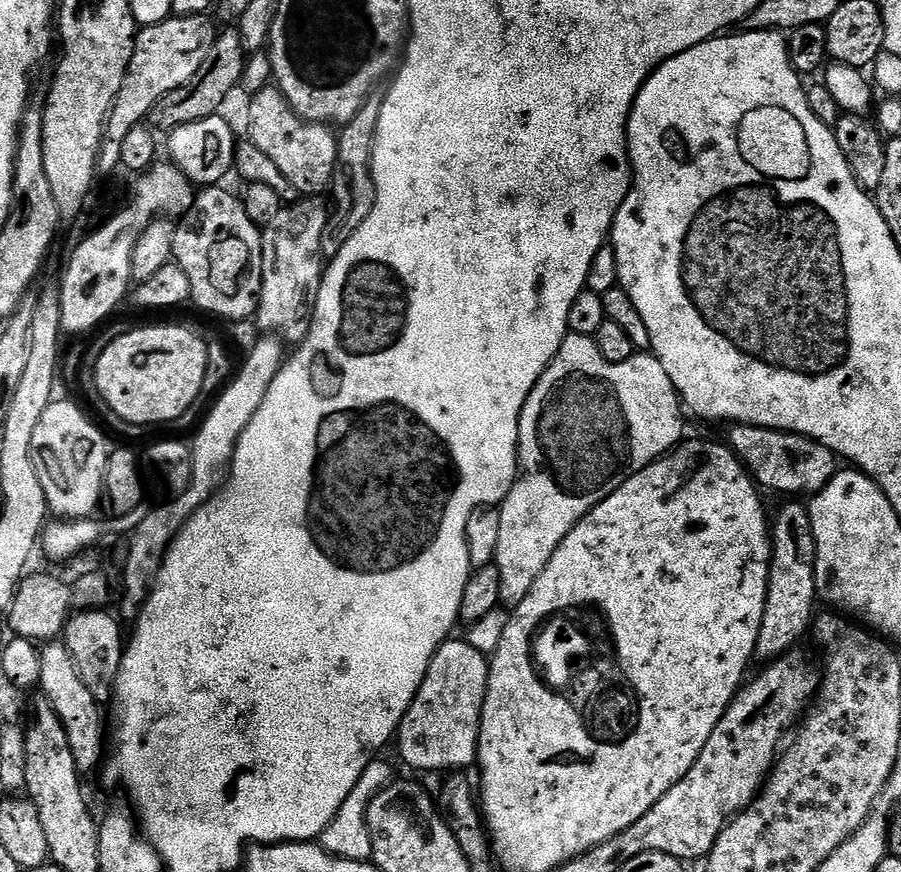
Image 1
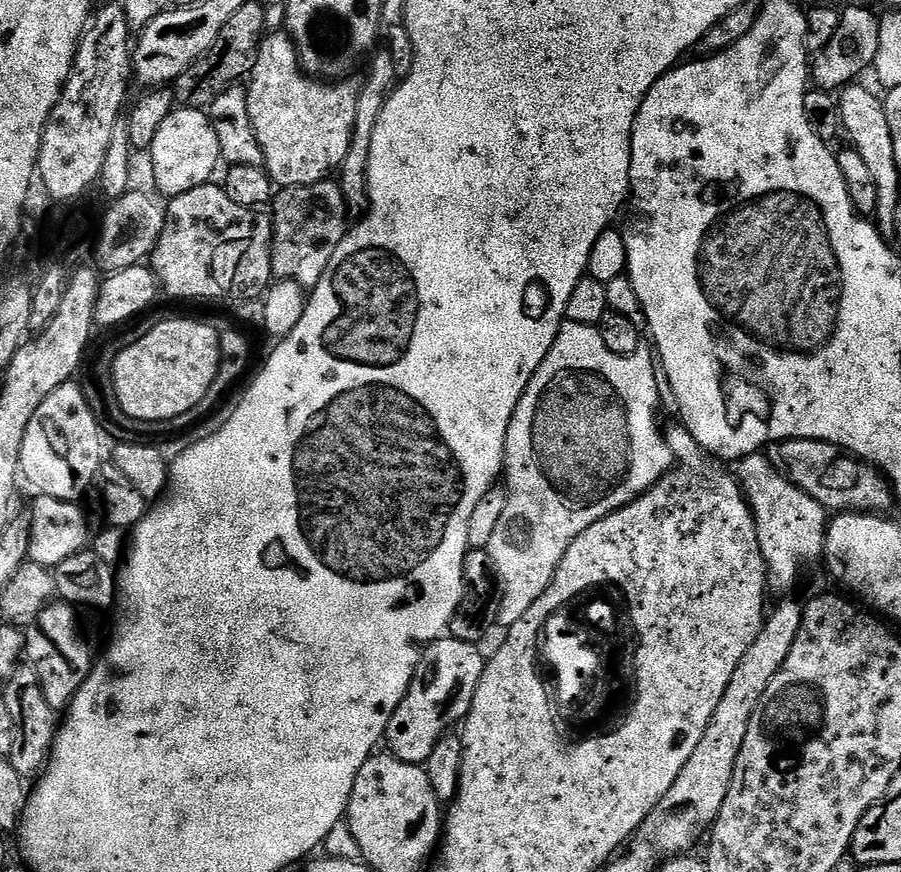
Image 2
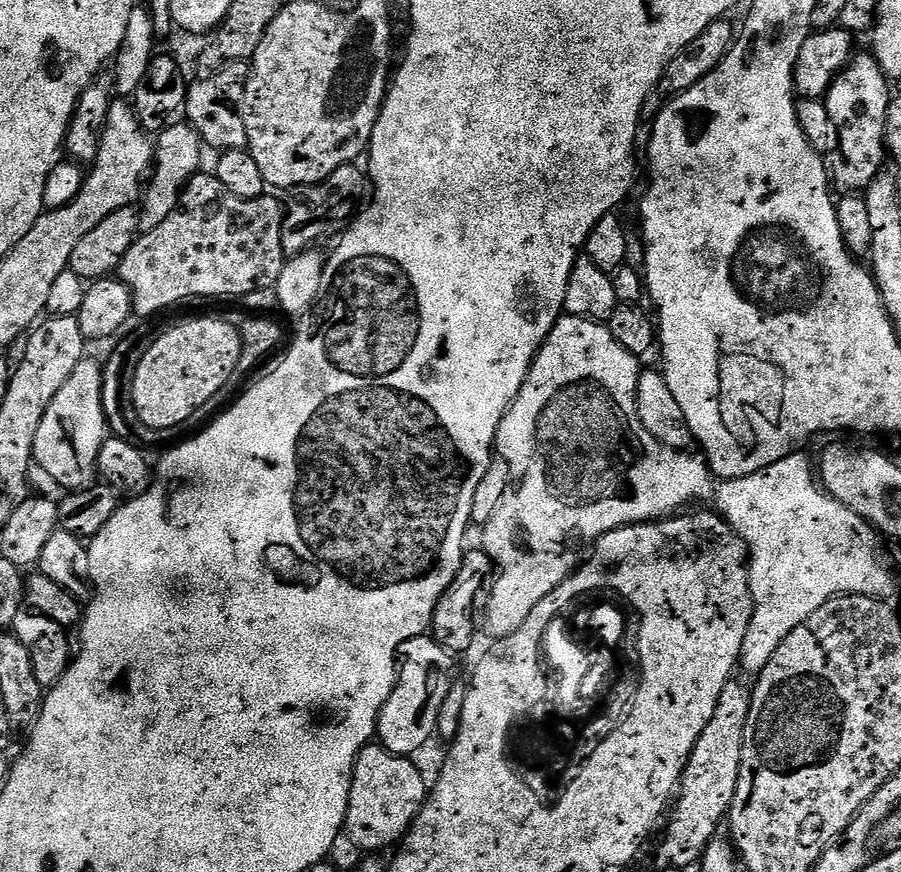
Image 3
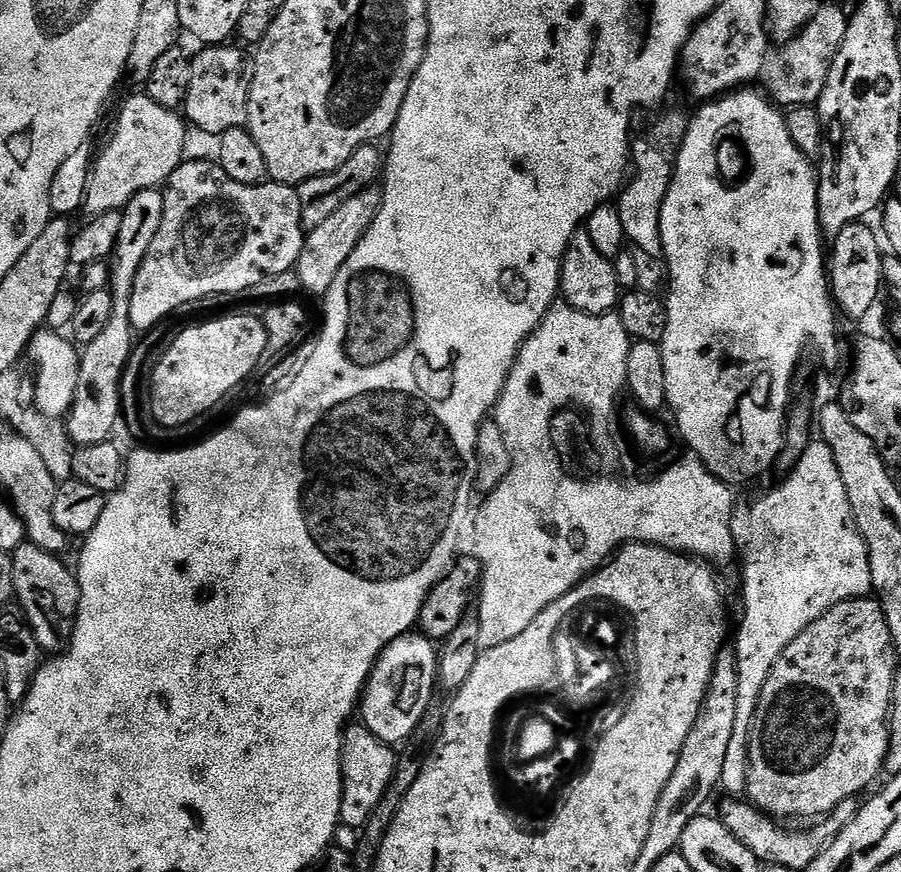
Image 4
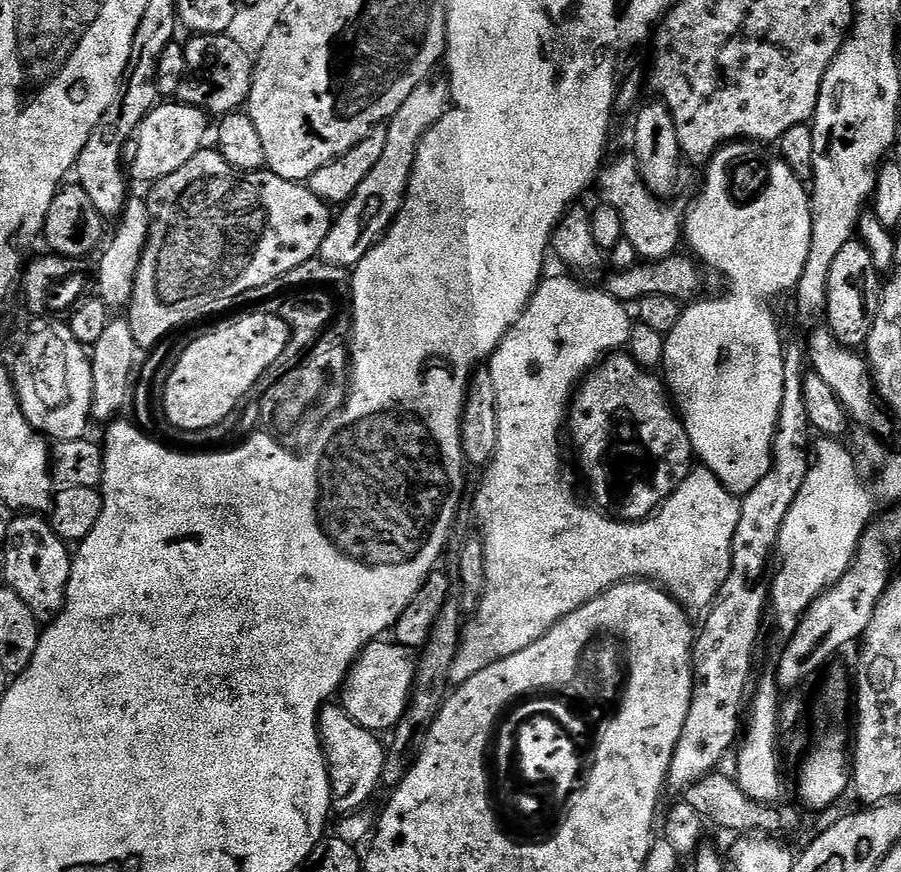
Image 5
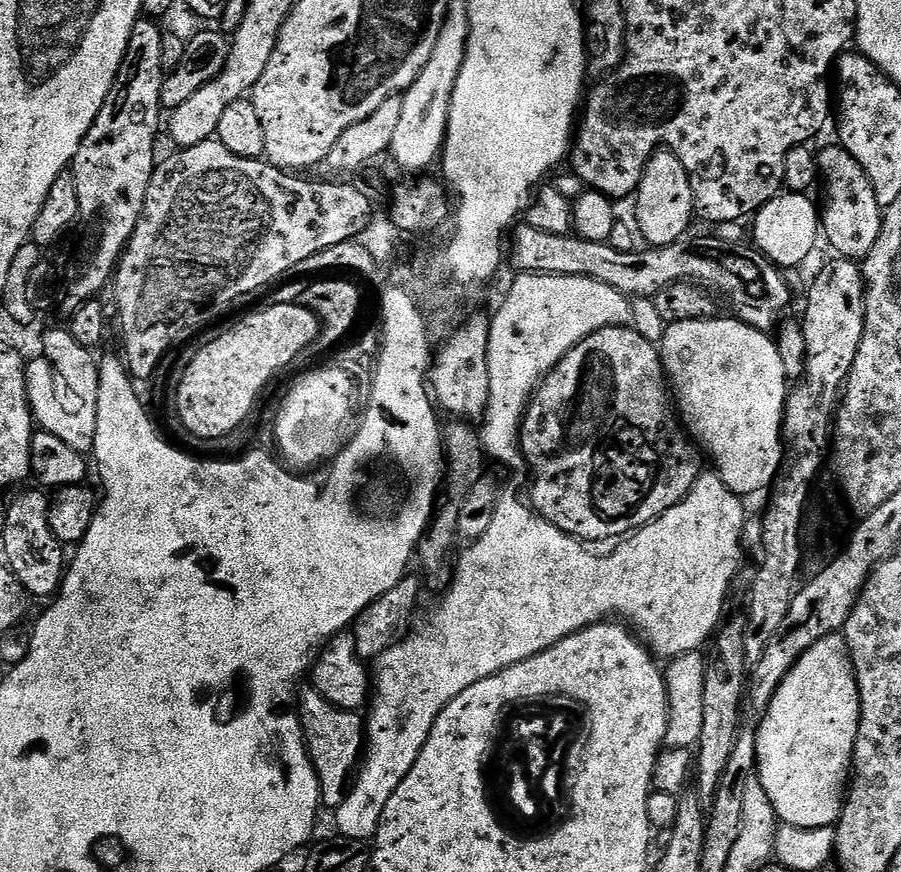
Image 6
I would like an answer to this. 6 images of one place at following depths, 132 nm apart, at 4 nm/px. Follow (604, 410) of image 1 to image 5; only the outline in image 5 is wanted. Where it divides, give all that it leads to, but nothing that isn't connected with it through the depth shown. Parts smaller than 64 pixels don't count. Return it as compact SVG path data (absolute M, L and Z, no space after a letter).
M548 274L541 279L536 286L536 292L533 293L524 308L524 312L512 323L512 328L502 338L496 349L492 351L486 364L488 377L494 382L494 398L498 410L498 450L496 458L487 469L487 472L489 471L488 477L480 484L480 488L484 492L478 493L476 496L476 508L480 511L480 524L484 527L482 541L485 550L486 580L484 592L479 596L479 604L471 613L467 623L463 625L460 634L460 649L454 658L451 678L451 683L456 686L467 682L471 676L478 674L478 670L486 670L486 666L490 666L510 654L518 654L518 650L526 650L526 646L538 642L538 638L542 638L542 634L549 632L566 614L570 614L586 602L593 600L598 594L605 592L607 588L613 588L614 585L620 584L624 580L643 578L649 582L655 582L669 592L689 613L700 612L699 614L704 614L707 613L708 607L714 602L722 582L726 582L726 574L730 574L732 543L734 542L734 529L738 527L740 500L733 496L731 492L727 492L720 479L709 468L693 467L688 477L674 489L672 495L652 515L645 516L644 519L635 522L613 518L601 511L599 507L593 506L591 503L589 503L590 505L583 504L580 501L580 496L576 493L575 486L572 485L572 472L564 465L564 444L560 441L560 432L562 436L568 419L568 406L573 392L576 391L577 384L605 356L623 349L629 343L634 320L630 312L630 317L628 317L628 312L624 309L627 307L621 301L615 300L607 290L595 292L594 289L587 288L586 285L579 284L576 280L571 280L571 278L576 279L571 275L568 276L551 276L551 274Z

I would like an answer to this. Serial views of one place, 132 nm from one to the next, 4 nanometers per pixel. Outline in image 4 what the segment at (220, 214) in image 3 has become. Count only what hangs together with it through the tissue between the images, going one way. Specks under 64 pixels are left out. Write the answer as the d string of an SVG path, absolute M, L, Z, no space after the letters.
M185 159L176 167L174 174L170 174L166 187L163 189L164 217L162 218L162 226L158 230L154 242L150 242L150 250L146 250L146 258L142 258L138 278L134 278L132 326L137 333L150 331L159 320L166 319L171 312L176 312L179 308L184 308L187 304L192 304L195 301L198 302L206 296L232 296L235 292L244 294L247 293L249 288L258 286L258 282L266 282L266 278L274 278L278 274L291 272L295 269L298 258L302 254L306 230L302 226L302 210L300 209L300 199L296 193L296 188L290 184L277 184L275 182L262 184L234 182L234 178L230 178L230 174L226 174L220 169L219 163L209 160Z

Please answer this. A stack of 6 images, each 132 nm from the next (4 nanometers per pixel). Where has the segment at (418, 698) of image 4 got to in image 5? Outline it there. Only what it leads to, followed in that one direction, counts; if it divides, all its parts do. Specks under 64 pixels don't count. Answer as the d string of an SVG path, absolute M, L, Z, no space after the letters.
M377 638L361 649L338 693L338 703L346 710L346 714L350 714L350 718L354 718L358 726L366 726L366 730L377 734L387 733L400 721L408 704L412 678L416 673L409 649L401 648L395 642L387 644L386 641L387 639Z

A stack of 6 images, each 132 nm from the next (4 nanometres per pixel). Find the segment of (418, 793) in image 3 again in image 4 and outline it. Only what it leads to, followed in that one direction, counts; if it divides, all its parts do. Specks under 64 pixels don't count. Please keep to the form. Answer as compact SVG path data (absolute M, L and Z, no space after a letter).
M352 722L345 727L340 751L340 777L344 794L340 801L340 824L363 829L364 823L382 802L386 790L396 773L397 753L393 745L382 742L362 722Z

